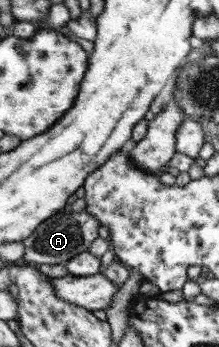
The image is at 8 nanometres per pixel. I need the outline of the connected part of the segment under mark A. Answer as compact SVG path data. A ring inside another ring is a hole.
M64 209L56 215L51 216L41 224L27 240L23 241L26 246L26 253L24 253L24 262L39 266L46 265L65 265L84 252L89 251L90 246L94 240L100 238L98 230L100 230L101 222L88 213L86 210L81 212L69 212Z

